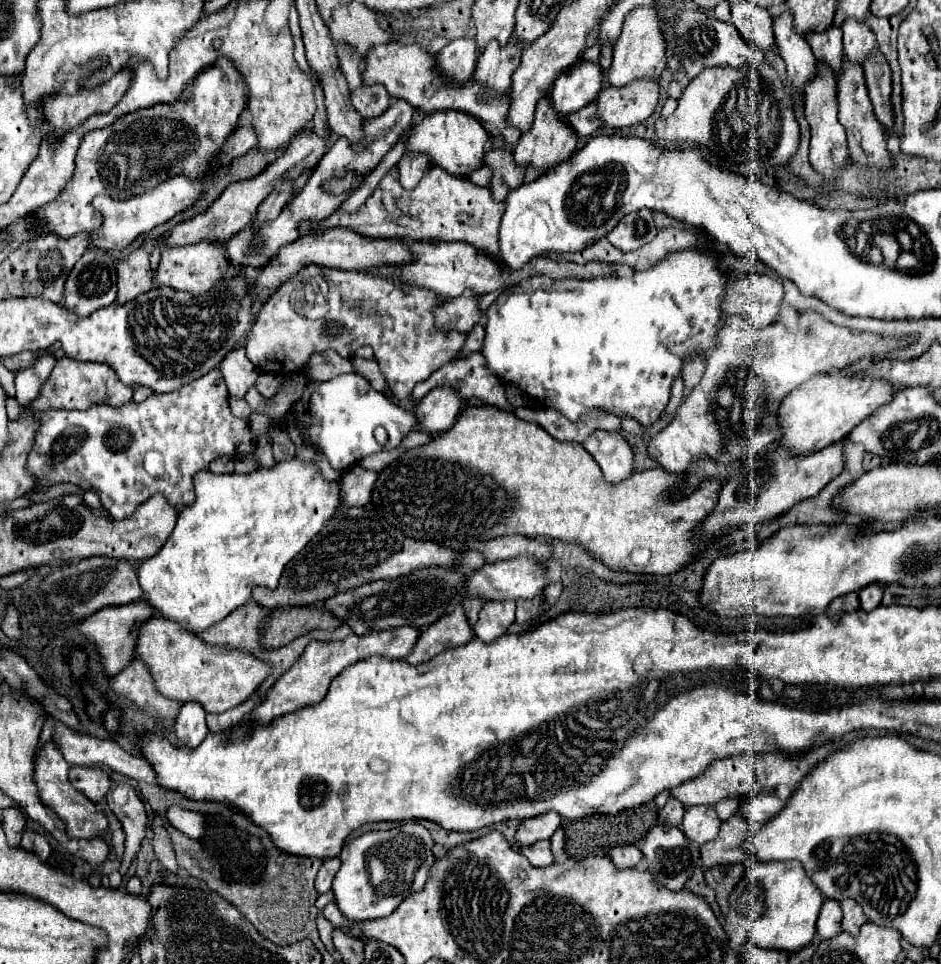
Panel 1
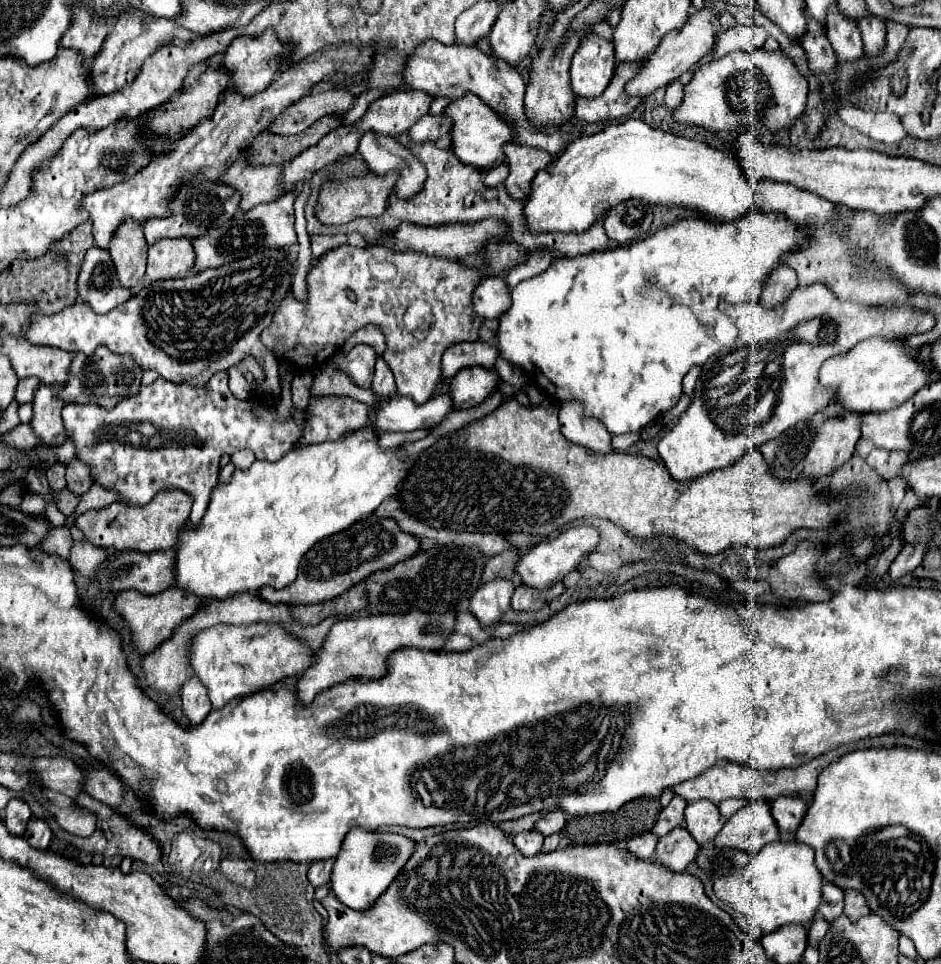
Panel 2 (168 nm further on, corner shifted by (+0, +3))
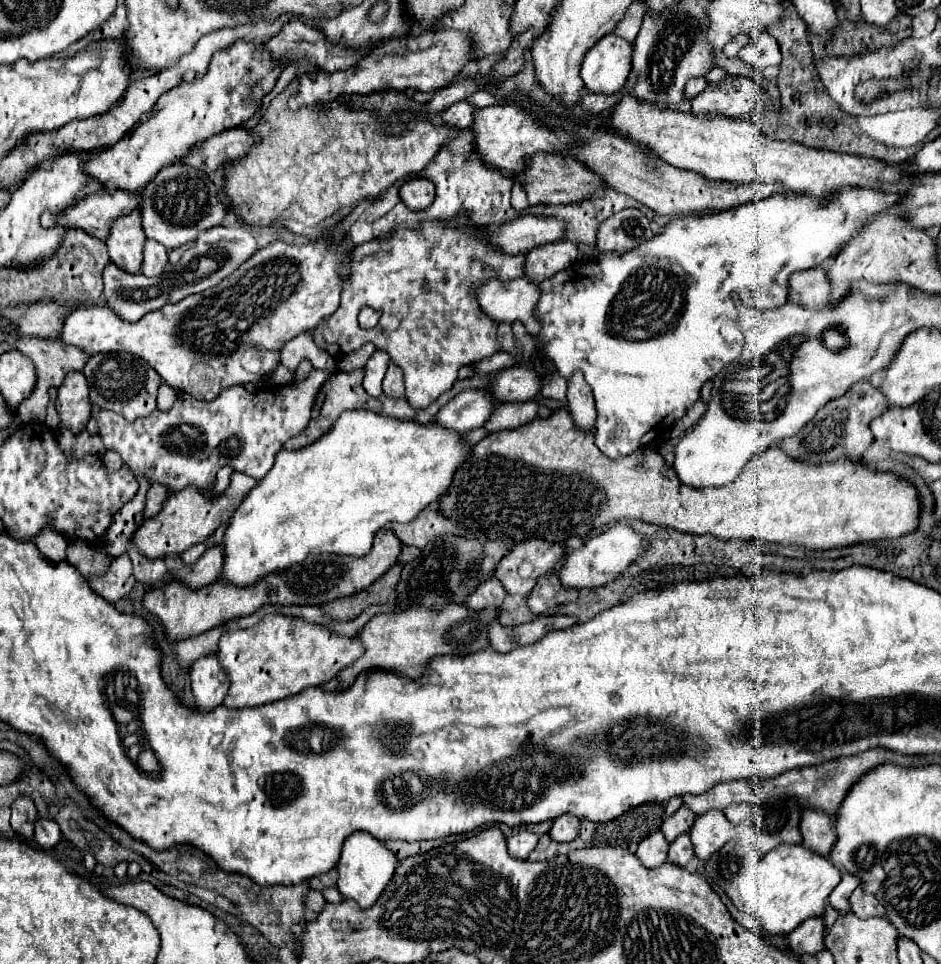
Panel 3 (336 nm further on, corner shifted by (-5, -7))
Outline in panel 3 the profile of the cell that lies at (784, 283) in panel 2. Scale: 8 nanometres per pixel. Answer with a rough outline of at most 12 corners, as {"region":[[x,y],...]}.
{"region":[[822,267],[790,277],[790,303],[824,309],[832,303]]}

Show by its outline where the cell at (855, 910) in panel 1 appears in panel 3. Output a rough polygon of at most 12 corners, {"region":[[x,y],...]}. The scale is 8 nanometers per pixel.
{"region":[[862,887],[852,893],[850,909],[860,919],[884,917],[886,909]]}

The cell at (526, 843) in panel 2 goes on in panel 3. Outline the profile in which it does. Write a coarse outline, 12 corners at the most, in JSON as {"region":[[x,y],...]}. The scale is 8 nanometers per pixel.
{"region":[[522,829],[508,839],[508,851],[516,859],[526,859],[536,847],[538,835]]}

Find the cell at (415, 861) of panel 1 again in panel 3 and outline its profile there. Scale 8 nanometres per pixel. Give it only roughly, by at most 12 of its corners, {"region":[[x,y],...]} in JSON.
{"region":[[352,833],[338,861],[338,889],[360,907],[376,903],[396,855]]}

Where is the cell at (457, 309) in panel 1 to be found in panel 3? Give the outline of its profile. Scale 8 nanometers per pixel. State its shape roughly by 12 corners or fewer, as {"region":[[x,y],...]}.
{"region":[[528,277],[490,279],[476,289],[494,321],[522,321],[530,335],[542,323],[542,291]]}

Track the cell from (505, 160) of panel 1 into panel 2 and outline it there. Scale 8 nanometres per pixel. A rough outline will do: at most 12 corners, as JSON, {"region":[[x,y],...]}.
{"region":[[505,143],[513,199],[525,199],[537,171],[547,169],[551,153]]}

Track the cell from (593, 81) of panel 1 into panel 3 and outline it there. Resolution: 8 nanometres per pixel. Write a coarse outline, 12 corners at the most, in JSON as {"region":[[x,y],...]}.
{"region":[[610,33],[584,55],[592,93],[626,83],[632,43]]}

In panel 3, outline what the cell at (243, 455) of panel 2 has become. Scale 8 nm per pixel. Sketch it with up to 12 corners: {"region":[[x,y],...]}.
{"region":[[232,473],[206,499],[184,487],[134,533],[146,557],[180,555],[228,525],[258,481]]}

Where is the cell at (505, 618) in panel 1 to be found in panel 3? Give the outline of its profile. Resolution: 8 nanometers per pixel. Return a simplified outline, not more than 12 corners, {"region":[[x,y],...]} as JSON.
{"region":[[496,577],[480,583],[468,597],[468,607],[480,611],[500,607],[506,591]]}

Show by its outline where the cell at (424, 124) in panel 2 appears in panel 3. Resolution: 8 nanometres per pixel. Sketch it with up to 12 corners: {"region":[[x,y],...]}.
{"region":[[454,103],[442,113],[442,123],[466,129],[472,125],[474,105]]}

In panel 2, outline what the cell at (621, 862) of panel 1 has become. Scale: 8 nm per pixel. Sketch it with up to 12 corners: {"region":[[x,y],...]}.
{"region":[[653,833],[629,839],[627,851],[651,859],[657,837]]}

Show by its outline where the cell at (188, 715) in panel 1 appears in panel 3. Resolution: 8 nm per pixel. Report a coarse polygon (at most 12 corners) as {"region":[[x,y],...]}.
{"region":[[214,653],[192,665],[192,693],[202,711],[218,707],[230,679]]}

